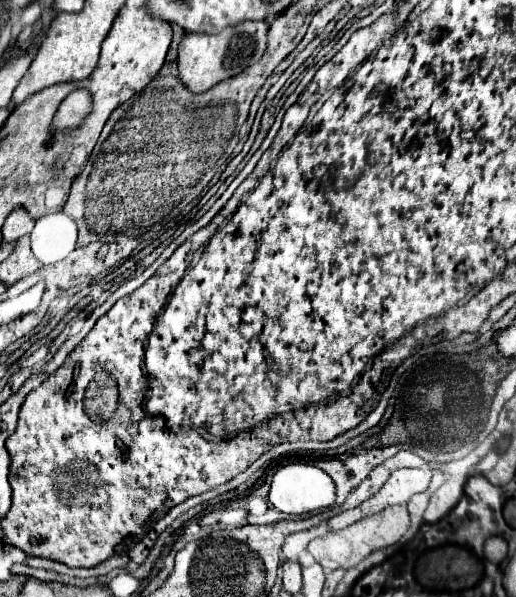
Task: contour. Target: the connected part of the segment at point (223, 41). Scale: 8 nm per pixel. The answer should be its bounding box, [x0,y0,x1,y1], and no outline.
[179,22,267,92]

